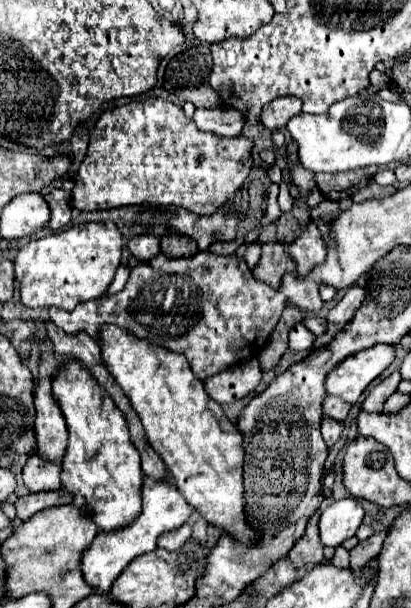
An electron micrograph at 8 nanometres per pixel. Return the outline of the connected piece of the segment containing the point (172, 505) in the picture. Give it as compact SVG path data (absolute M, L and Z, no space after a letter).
M150 476L144 478L142 484L142 512L136 522L112 532L100 532L92 546L82 554L82 572L84 580L98 588L98 592L108 592L112 582L120 576L120 572L140 554L152 552L156 548L156 538L164 532L176 530L188 522L194 508L184 500L184 496L174 488L170 480L154 480Z

